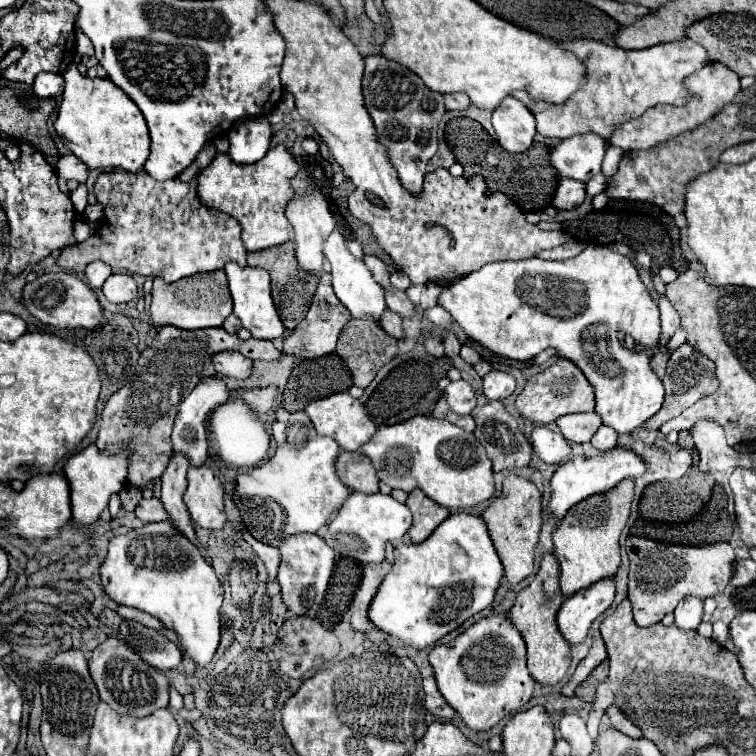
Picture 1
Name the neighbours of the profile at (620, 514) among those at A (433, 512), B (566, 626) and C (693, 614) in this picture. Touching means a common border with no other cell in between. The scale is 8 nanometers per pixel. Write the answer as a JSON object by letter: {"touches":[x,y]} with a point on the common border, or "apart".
{"A":"apart","B":{"touches":[588,586]},"C":"apart"}

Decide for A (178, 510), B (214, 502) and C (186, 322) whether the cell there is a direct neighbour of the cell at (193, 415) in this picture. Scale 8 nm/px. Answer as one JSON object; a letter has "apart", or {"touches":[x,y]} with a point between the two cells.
{"A":{"touches":[185,454]},"B":{"touches":[199,465]},"C":"apart"}

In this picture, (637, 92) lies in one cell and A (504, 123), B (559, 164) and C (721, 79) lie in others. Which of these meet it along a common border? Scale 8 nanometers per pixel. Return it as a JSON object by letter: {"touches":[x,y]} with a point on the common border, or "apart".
{"A":{"touches":[530,111]},"B":{"touches":[584,133]},"C":{"touches":[663,103]}}

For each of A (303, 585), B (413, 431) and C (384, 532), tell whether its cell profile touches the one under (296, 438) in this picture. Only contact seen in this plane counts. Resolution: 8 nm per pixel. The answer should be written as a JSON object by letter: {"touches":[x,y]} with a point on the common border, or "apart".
{"A":{"touches":[297,533]},"B":"apart","C":{"touches":[338,510]}}

